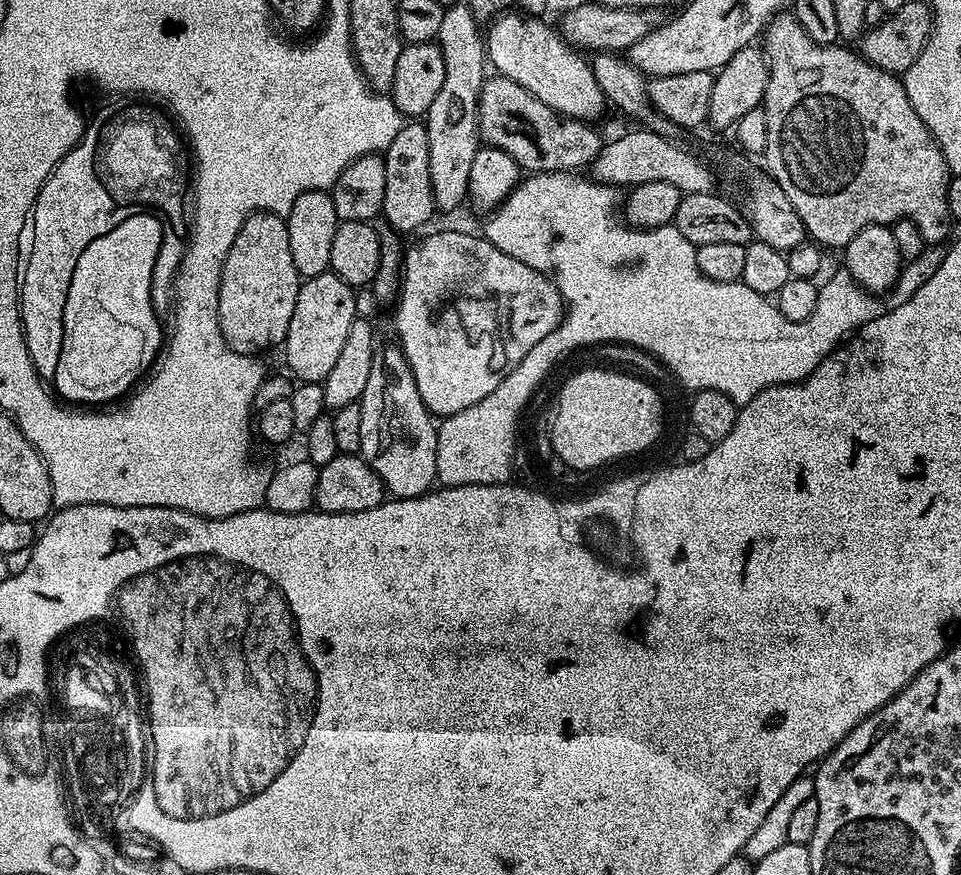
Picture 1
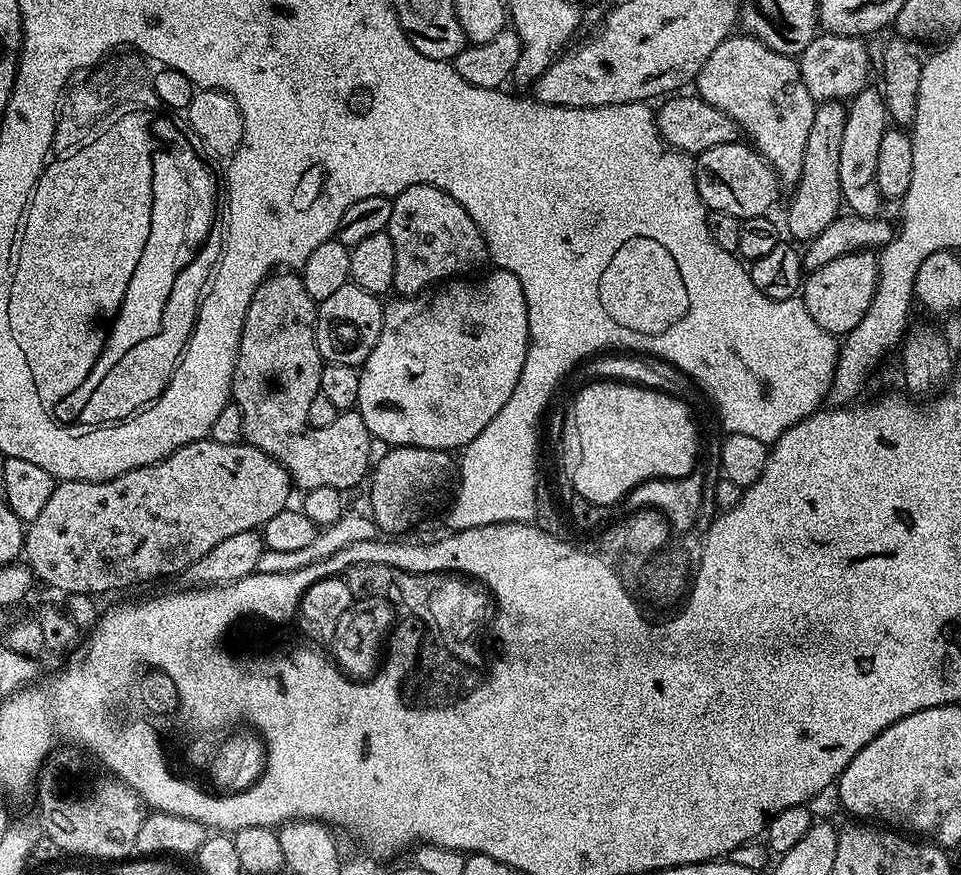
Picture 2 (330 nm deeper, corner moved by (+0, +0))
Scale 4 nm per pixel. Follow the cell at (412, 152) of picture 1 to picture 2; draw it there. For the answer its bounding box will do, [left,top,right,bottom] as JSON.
[388,184,486,296]

